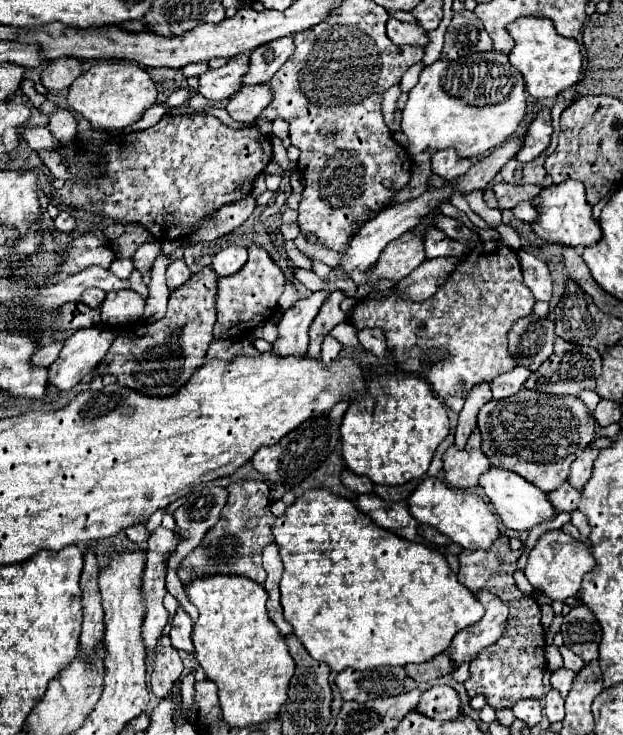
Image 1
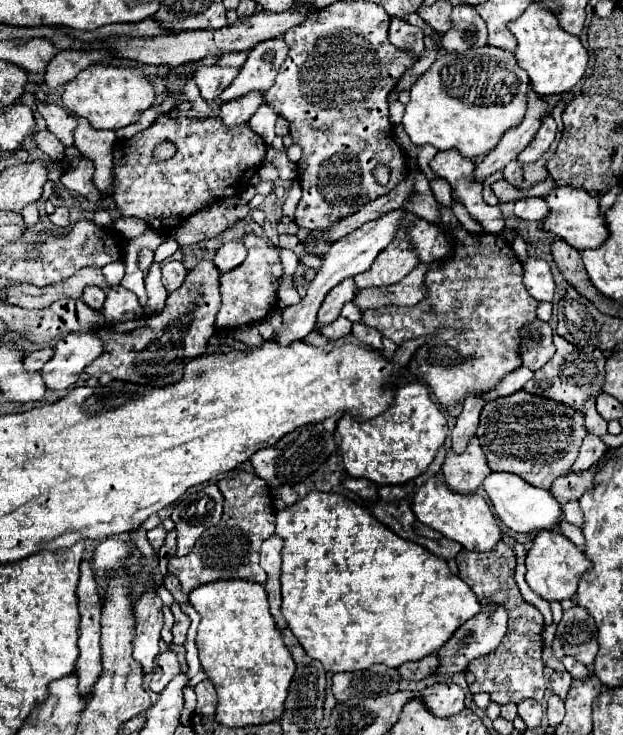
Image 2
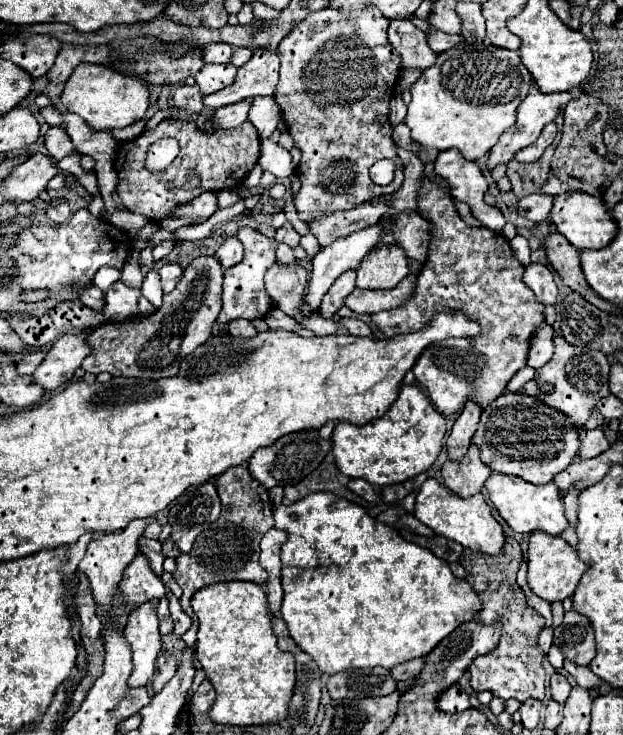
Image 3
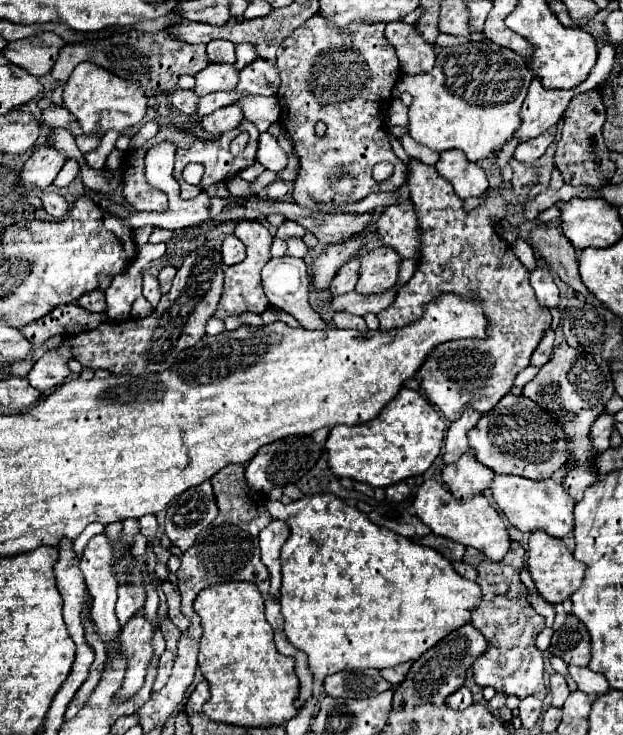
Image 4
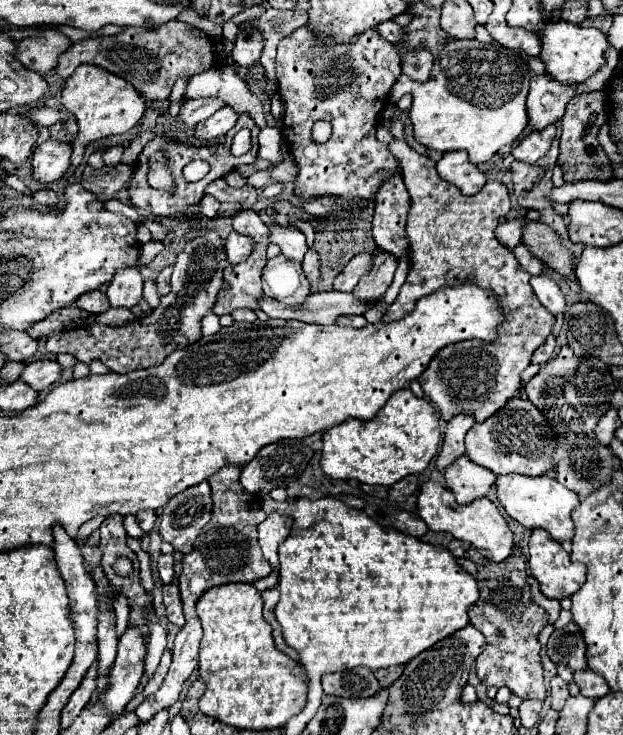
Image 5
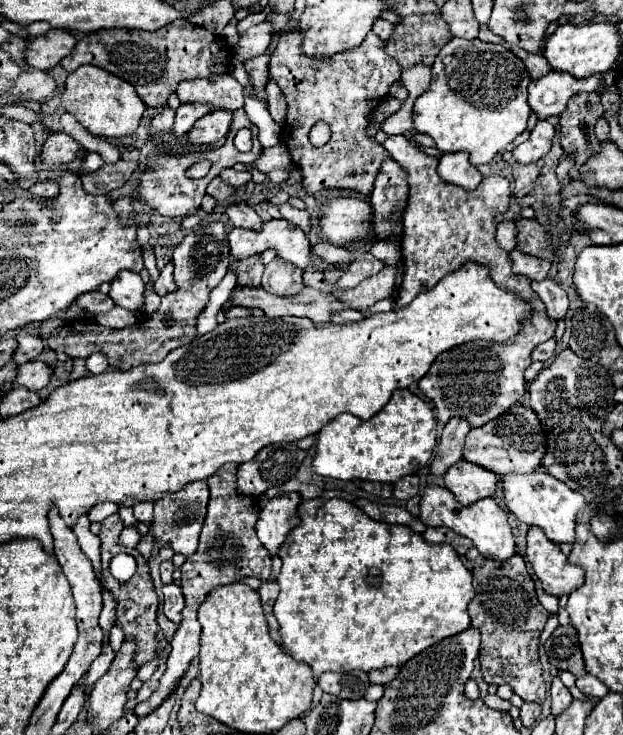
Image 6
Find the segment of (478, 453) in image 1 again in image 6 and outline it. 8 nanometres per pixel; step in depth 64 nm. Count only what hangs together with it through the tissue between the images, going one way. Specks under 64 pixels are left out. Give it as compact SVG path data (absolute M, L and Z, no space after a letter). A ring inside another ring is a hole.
M458 460L444 476L446 488L464 506L470 506L486 496L494 496L498 476L486 468L478 468L466 460Z

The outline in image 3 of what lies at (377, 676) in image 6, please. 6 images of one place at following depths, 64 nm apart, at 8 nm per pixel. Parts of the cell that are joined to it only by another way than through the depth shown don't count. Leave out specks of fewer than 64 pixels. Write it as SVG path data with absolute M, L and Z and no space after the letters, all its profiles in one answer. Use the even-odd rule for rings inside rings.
M414 658L410 662L404 662L404 664L398 664L392 668L392 678L396 682L402 682L402 680L412 680L420 670L422 670L422 664L424 664L424 658Z

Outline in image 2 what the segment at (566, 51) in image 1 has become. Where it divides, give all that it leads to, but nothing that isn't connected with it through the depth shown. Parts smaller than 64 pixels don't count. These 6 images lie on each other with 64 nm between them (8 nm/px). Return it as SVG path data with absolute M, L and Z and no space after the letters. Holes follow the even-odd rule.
M532 2L520 18L508 22L508 30L518 40L518 48L514 52L518 66L528 72L530 84L540 96L554 96L560 92L568 92L586 74L590 60L588 50L582 46L578 36L572 36L564 28L560 28L558 18L542 4Z

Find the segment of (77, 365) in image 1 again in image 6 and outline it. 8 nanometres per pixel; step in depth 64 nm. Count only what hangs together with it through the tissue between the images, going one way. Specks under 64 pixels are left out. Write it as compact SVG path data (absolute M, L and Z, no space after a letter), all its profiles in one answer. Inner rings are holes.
M28 362L28 364L22 364L18 366L18 374L12 382L12 388L18 388L18 386L24 386L32 392L38 392L40 388L44 388L48 382L50 382L50 368L44 364L44 362Z

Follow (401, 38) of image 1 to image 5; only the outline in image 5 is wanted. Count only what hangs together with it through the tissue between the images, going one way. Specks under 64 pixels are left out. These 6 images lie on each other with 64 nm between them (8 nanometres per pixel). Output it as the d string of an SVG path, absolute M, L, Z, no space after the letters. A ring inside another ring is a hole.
M388 20L388 22L384 22L384 24L378 24L376 28L378 28L380 36L382 36L384 40L392 42L392 44L396 44L396 42L402 38L402 32L404 32L404 28L398 26L398 24L394 24L392 20ZM418 50L416 54L408 54L402 60L402 74L412 78L414 82L424 82L432 70L432 54L428 50Z

